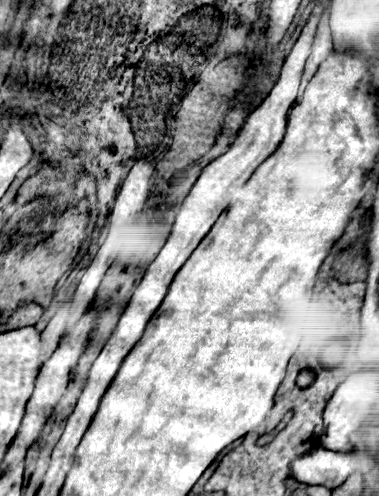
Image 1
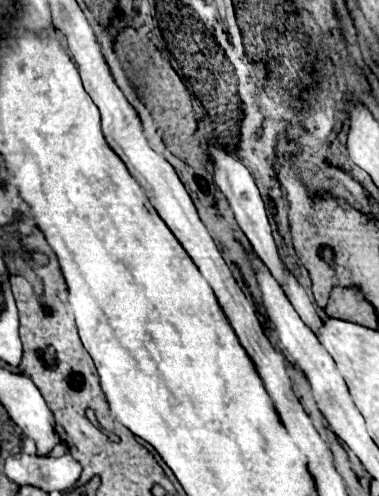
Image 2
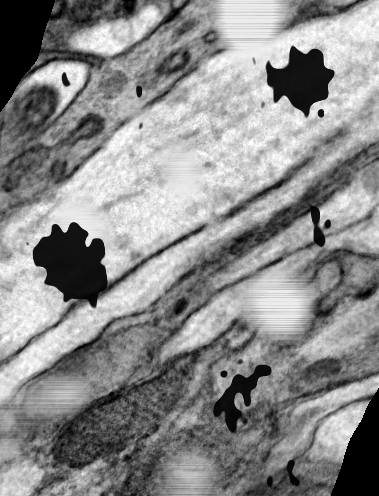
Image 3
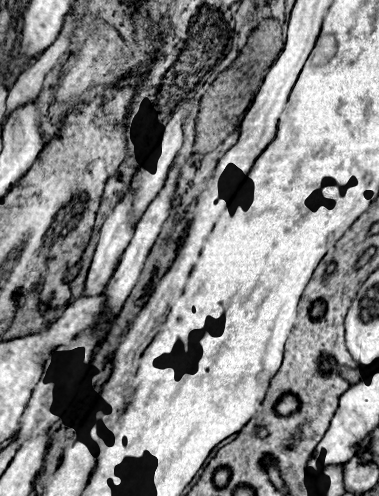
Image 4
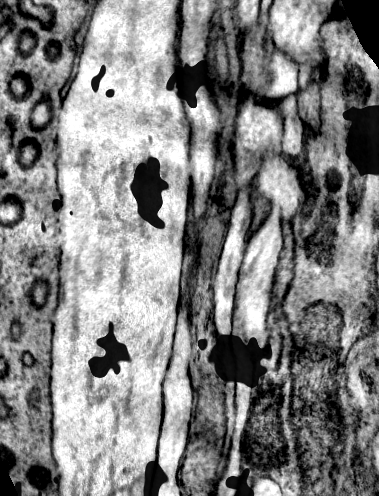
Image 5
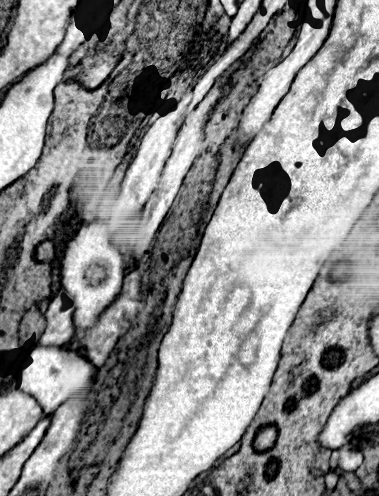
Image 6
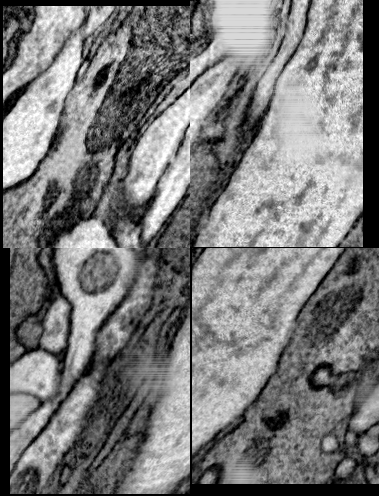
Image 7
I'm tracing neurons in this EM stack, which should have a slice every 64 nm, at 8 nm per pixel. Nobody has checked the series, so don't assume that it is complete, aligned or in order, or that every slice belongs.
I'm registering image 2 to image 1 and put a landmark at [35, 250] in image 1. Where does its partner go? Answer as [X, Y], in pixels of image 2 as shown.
[341, 249]

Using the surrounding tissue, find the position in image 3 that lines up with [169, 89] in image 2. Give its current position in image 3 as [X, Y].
[107, 380]

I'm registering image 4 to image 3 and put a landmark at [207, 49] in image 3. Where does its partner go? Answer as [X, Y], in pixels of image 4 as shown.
[260, 423]

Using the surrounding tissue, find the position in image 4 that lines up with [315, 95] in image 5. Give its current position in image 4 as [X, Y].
[15, 334]

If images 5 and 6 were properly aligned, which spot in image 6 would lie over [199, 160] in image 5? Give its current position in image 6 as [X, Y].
[158, 318]

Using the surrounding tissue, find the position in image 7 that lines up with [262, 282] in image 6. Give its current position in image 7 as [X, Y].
[273, 279]

